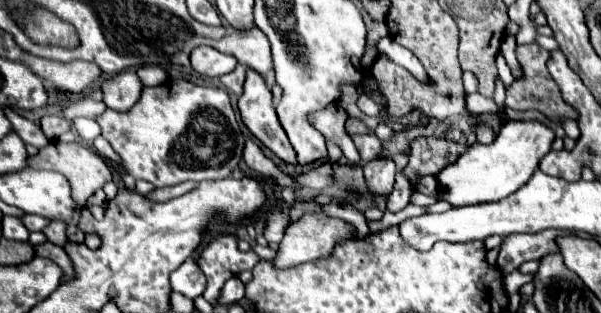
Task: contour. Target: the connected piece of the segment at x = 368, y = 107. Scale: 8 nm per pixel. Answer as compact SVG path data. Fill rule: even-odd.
M362 94L358 99L357 105L359 109L368 116L379 116L379 113L384 109L374 103L367 95Z

